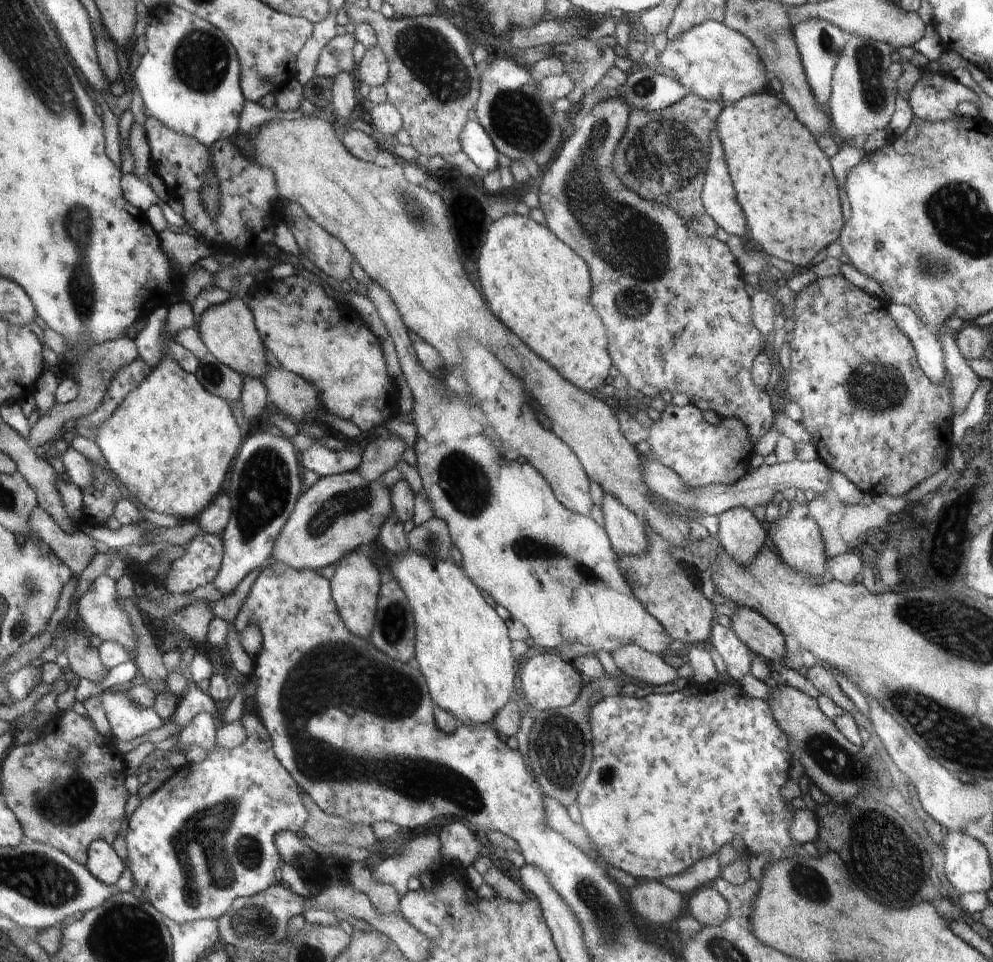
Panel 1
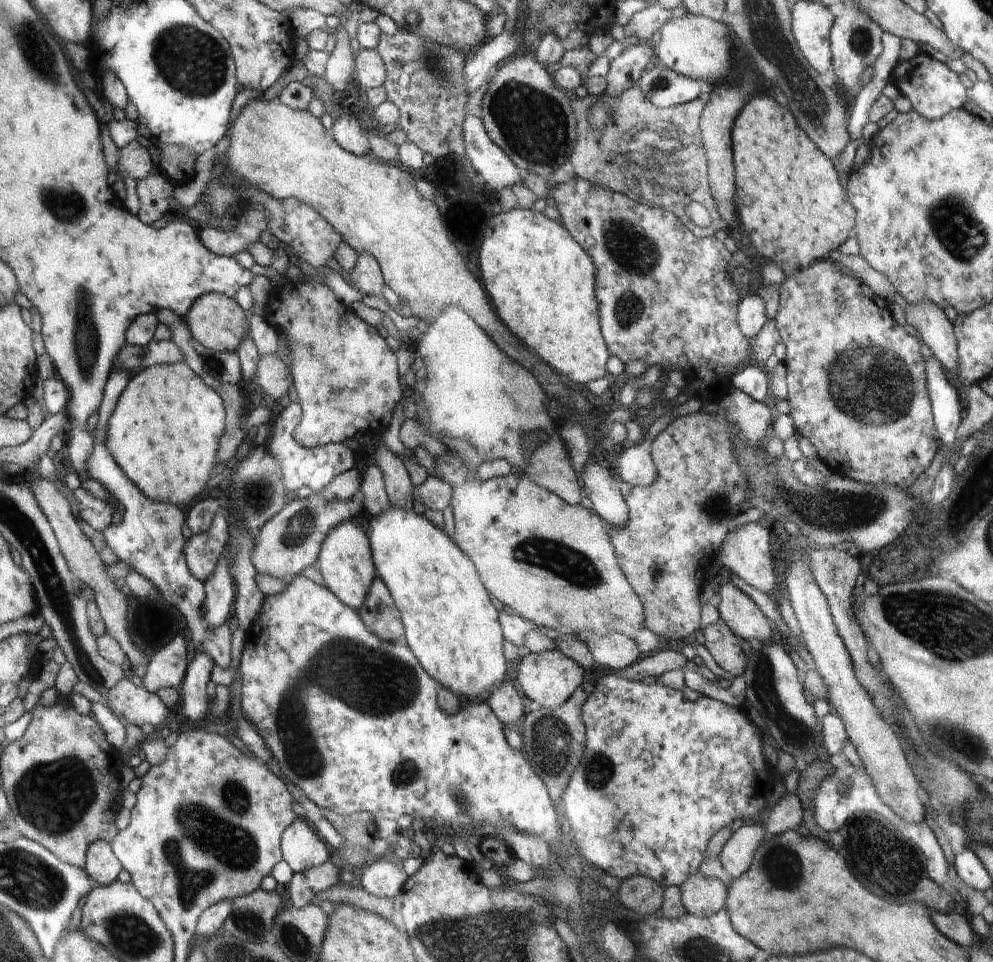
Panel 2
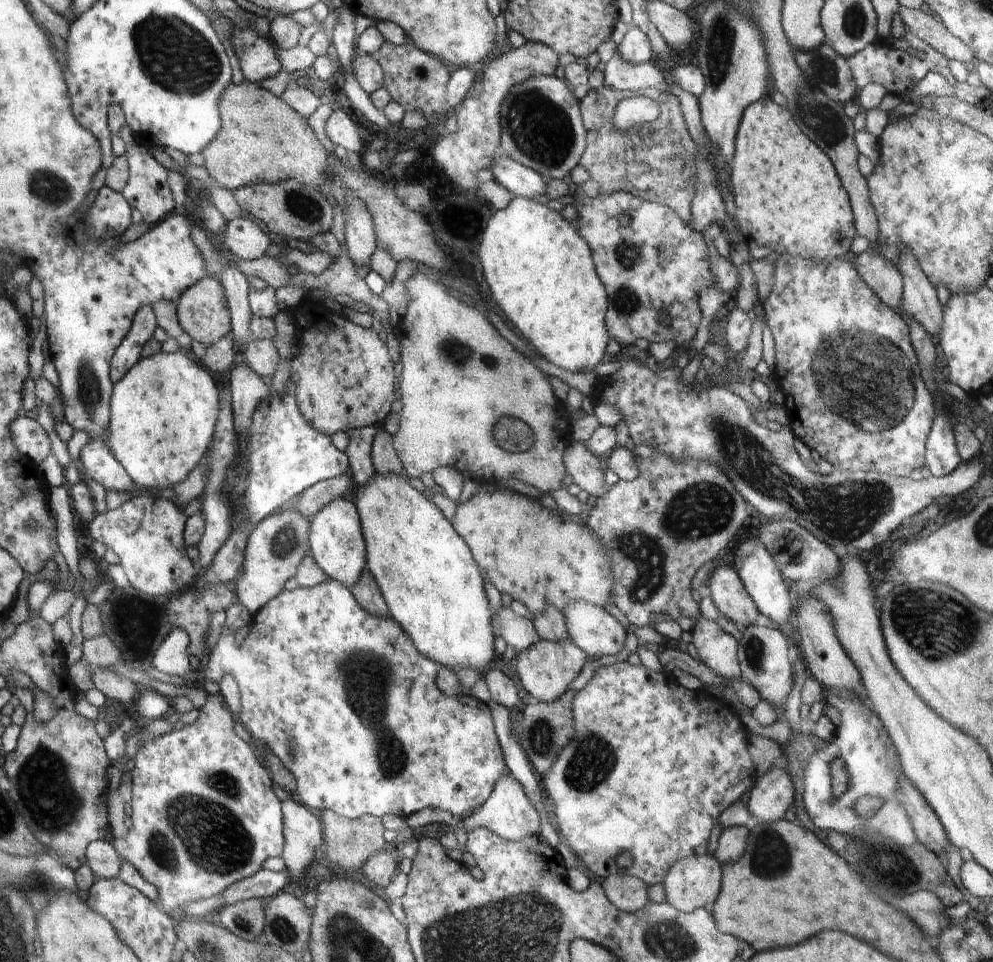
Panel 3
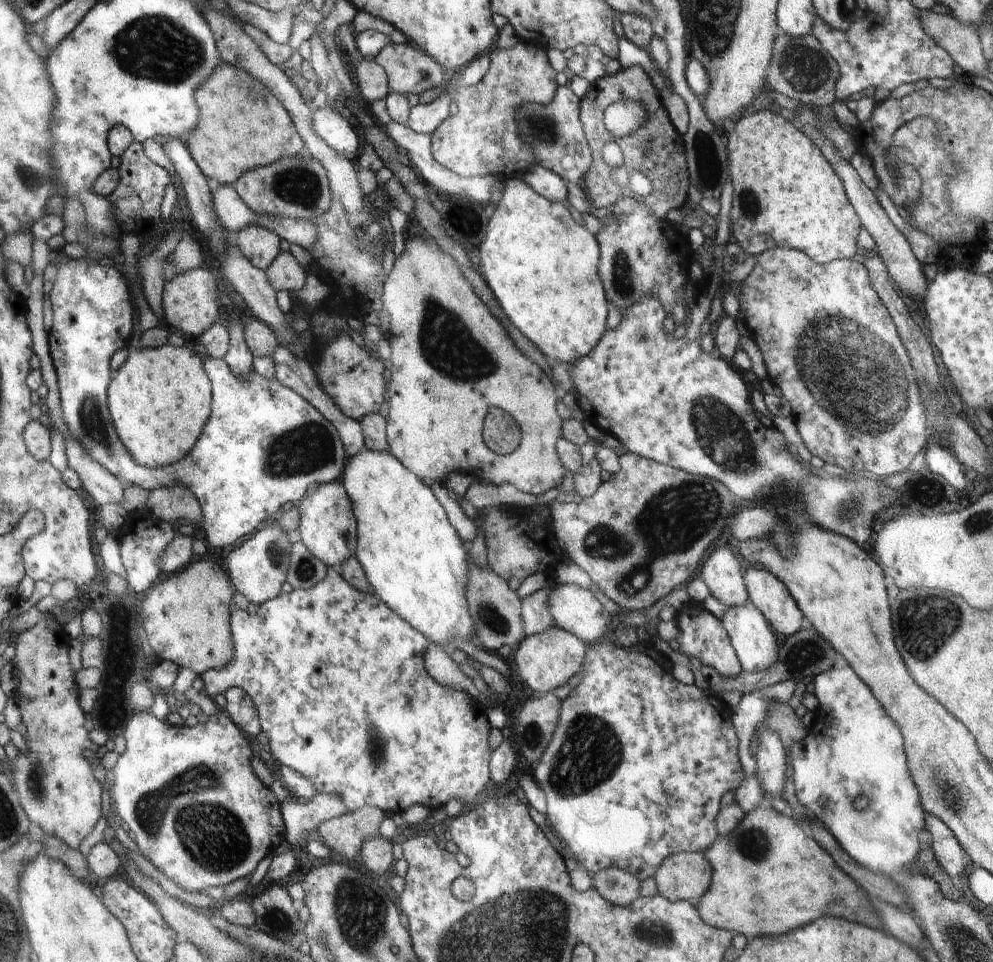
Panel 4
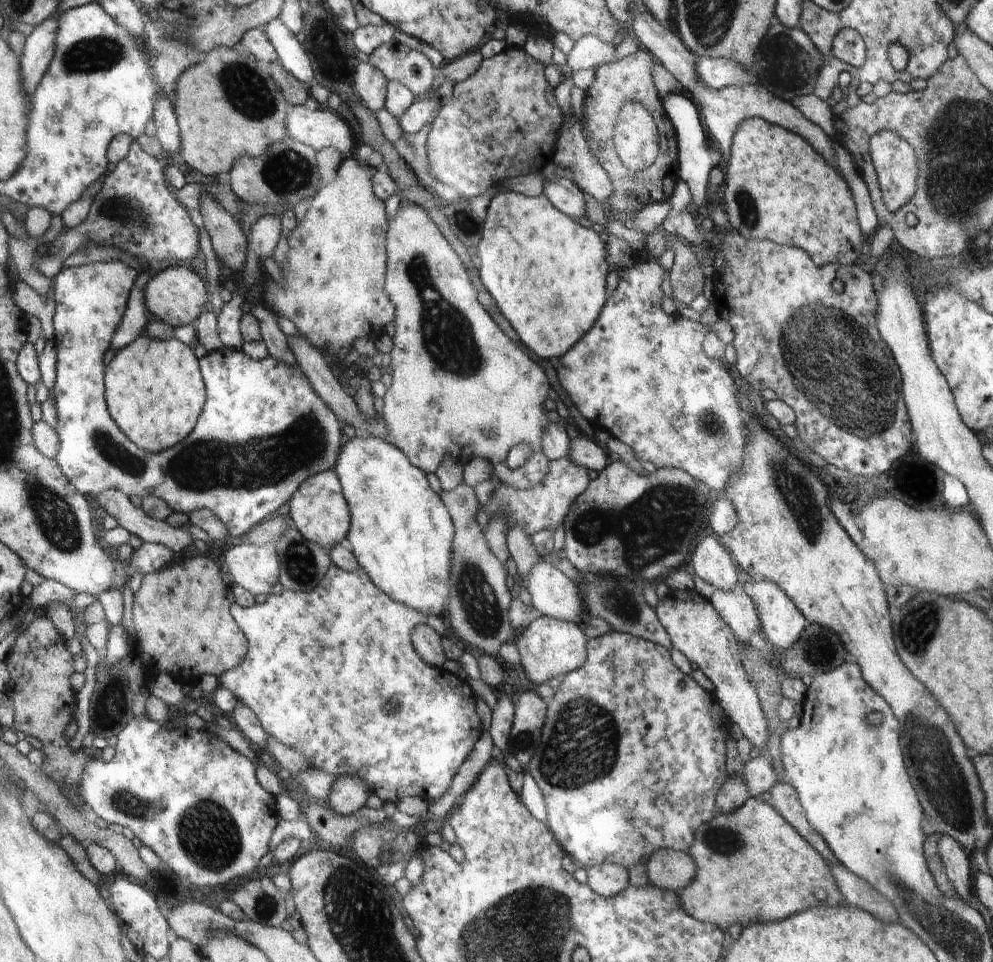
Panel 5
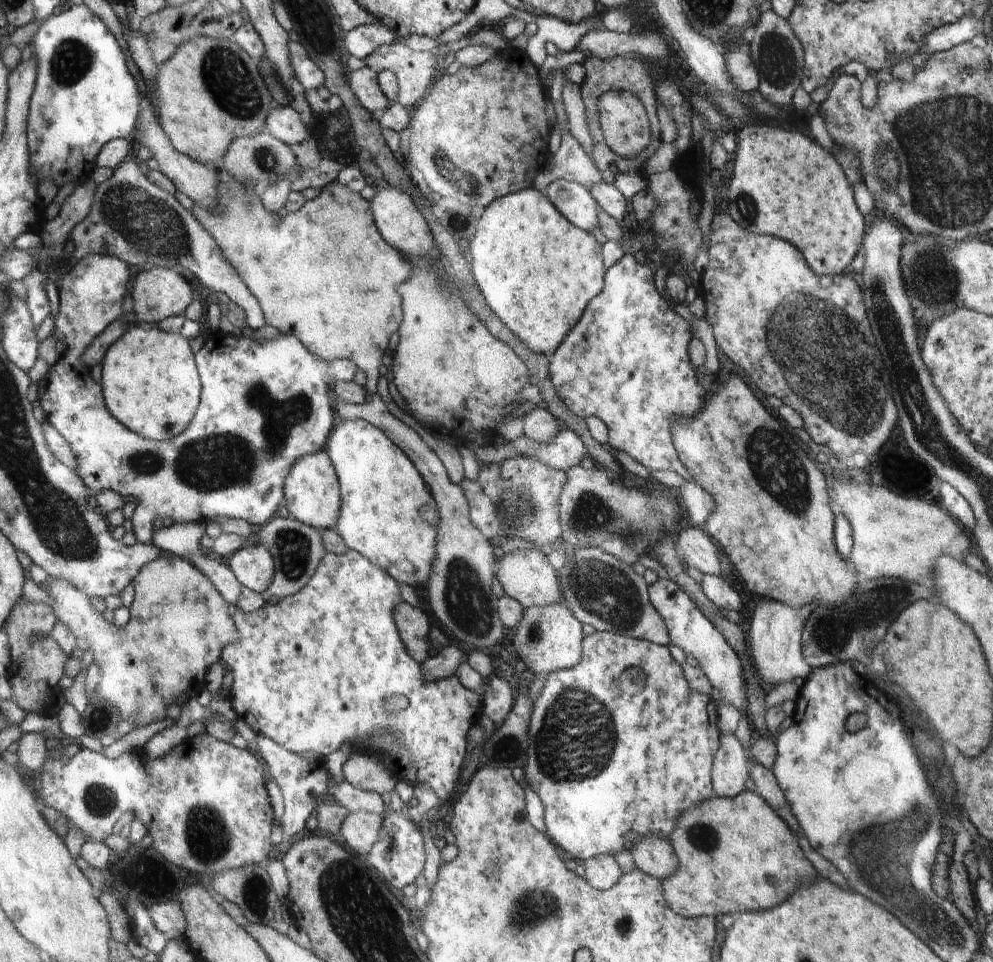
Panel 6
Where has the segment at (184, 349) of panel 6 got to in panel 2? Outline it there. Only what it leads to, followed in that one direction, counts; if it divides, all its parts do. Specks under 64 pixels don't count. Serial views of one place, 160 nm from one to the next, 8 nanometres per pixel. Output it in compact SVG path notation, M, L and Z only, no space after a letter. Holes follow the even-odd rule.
M186 363L152 365L138 371L122 391L105 428L105 445L128 480L151 501L176 506L192 502L206 486L218 458L218 442L224 432L224 402Z

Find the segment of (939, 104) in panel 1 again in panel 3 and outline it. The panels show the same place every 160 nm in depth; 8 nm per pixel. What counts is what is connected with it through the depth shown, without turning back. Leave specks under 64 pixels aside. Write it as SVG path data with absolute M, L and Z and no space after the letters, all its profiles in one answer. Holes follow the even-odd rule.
M908 30L905 32L904 40L907 40L908 44L910 44L909 51L894 50L894 48L886 46L880 38L877 38L876 42L868 45L866 49L856 53L854 57L846 59L853 81L857 86L856 90L860 90L868 83L880 83L885 86L888 93L905 97L910 93L914 93L916 85L928 72L940 73L954 86L958 83L950 73L950 67L948 67L950 60L947 55L940 54L940 51L937 51L935 47L931 47Z

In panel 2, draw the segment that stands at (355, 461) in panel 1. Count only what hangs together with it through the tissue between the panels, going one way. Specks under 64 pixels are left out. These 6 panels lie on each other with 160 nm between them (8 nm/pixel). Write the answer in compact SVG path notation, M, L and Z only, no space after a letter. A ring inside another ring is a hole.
M288 402L288 408L283 408L282 412L279 412L269 425L272 430L272 438L270 438L263 447L266 447L277 459L281 460L281 471L283 472L283 483L285 484L285 491L292 491L294 496L296 491L302 486L309 486L314 493L320 493L335 480L336 477L340 477L346 473L350 468L354 469L354 456L352 452L346 448L346 443L328 443L324 446L305 447L299 443L294 435L294 432L299 426L299 422L303 418L302 406L292 402Z

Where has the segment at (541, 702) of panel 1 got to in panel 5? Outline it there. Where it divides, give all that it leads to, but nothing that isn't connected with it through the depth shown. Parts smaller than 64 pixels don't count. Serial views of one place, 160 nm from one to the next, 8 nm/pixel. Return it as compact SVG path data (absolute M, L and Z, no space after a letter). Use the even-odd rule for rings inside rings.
M536 616L522 634L514 640L521 658L521 666L532 682L546 684L556 674L574 672L574 668L582 668L586 664L586 638L584 632L577 624L572 624L560 619Z

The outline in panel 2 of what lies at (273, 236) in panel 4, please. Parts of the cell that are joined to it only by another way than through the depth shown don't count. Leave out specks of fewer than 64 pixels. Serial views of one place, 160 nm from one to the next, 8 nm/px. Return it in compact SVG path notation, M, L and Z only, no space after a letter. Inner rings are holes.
M251 202L248 212L231 232L222 232L218 229L206 228L198 230L200 242L212 254L231 256L246 249L244 246L259 240L260 233L267 229L265 208L262 203Z

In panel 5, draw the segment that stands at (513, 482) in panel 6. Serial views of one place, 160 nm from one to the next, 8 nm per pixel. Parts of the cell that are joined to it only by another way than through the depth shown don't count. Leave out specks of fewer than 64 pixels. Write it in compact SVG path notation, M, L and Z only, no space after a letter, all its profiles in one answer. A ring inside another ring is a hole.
M551 459L551 468L549 474L536 486L529 489L520 490L507 484L500 483L495 477L491 478L494 483L493 496L485 506L486 512L490 518L498 511L508 515L507 523L509 528L512 525L522 525L523 529L533 535L535 532L544 530L544 528L556 528L562 523L568 509L572 507L575 500L587 490L591 484L588 477L588 469L577 465L574 461L568 459Z

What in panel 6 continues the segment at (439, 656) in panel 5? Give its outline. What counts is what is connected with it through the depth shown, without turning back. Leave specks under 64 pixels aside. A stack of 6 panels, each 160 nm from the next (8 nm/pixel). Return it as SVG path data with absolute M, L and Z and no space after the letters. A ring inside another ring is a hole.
M403 601L394 612L394 620L402 642L406 644L406 650L410 652L410 656L416 660L416 663L421 664L429 658L428 650L431 641L428 640L428 634L433 619L427 610L414 608Z

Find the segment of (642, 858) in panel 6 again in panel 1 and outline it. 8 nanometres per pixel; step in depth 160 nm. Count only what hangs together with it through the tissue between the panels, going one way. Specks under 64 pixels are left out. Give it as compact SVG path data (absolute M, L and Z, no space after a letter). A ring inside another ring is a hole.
M714 886L700 887L686 897L686 911L702 926L720 926L729 917L730 904Z

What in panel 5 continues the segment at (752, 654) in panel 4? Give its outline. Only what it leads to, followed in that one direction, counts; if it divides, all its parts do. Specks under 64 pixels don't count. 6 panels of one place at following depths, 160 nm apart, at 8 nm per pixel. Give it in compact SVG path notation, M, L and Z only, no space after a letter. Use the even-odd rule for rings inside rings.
M715 589L710 601L724 622L734 631L738 641L748 643L752 634L761 634L761 620L756 607L741 589Z

